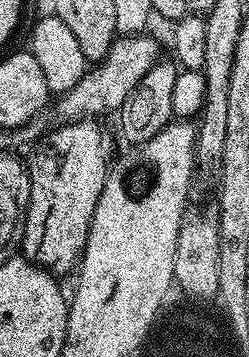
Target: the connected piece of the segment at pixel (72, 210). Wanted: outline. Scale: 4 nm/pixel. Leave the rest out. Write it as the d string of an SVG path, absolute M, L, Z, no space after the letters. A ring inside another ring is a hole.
M91 119L62 124L51 142L40 144L35 158L29 161L31 206L27 209L25 233L31 236L35 248L34 264L52 275L76 268L87 245L97 199L107 185L109 161L103 158L103 137L95 125Z

